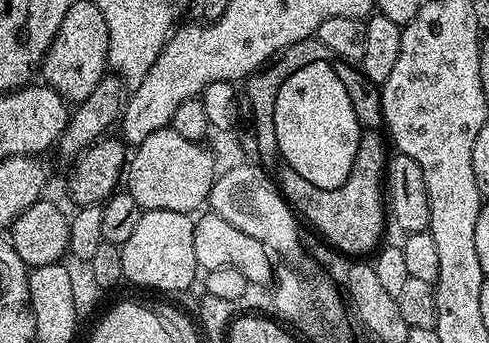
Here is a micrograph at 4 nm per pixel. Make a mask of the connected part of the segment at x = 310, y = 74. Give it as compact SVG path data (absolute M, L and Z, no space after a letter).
M320 61L299 67L299 71L288 77L283 87L279 87L273 108L280 160L315 187L327 189L347 182L363 132L349 86L341 78L340 72L331 66L329 61Z

